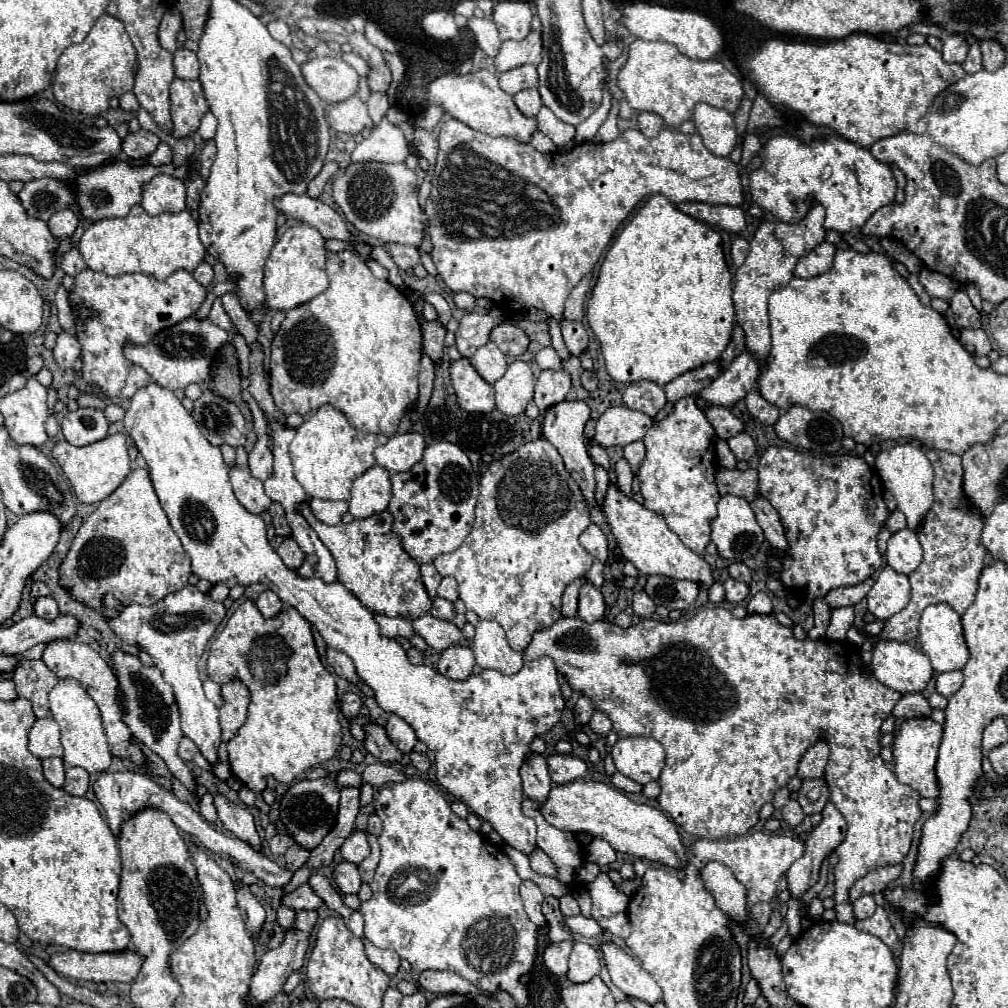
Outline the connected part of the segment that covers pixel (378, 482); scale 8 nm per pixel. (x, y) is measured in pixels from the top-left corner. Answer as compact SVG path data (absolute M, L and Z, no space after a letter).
M374 466L354 480L350 514L354 518L368 518L378 514L386 510L390 496L390 474L382 466Z

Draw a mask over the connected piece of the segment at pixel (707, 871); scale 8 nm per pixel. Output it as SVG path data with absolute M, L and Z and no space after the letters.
M710 862L704 866L700 876L706 888L712 892L716 906L734 922L744 924L748 920L746 888L734 878L732 870L720 862Z

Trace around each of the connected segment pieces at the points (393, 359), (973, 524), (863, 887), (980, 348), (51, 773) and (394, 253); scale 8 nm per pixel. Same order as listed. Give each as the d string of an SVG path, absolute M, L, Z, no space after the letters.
M344 250L344 252L336 252L336 254L328 254L326 260L326 272L330 278L330 286L326 292L318 294L316 298L312 298L310 302L296 306L294 310L286 312L286 318L278 330L278 334L272 340L272 356L270 356L270 382L272 382L272 396L276 406L284 412L284 414L300 414L306 416L308 412L320 408L322 404L332 404L334 408L338 408L340 412L346 414L348 422L362 430L362 432L372 432L372 434L384 434L384 436L394 436L398 430L398 424L402 420L402 416L406 414L406 408L418 398L418 366L420 366L420 356L422 356L422 330L420 330L420 322L416 318L414 306L412 302L404 296L404 292L400 292L396 286L392 286L388 280L378 280L370 268L366 266L366 262L362 262L358 256L354 256L354 252Z
M922 448L928 460L934 466L934 504L922 524L918 526L918 540L924 548L922 564L910 574L912 598L908 606L890 616L884 622L882 638L896 638L902 642L912 642L918 636L920 614L928 604L944 602L950 604L958 614L966 612L966 608L974 602L978 590L978 576L984 568L986 548L980 544L980 534L984 526L982 514L968 502L962 492L962 462L958 454L946 450Z
M902 864L884 866L884 868L868 872L868 876L864 876L852 884L852 888L848 892L848 900L854 902L862 894L874 894L878 890L884 890L892 880L896 880L900 876L900 872L902 872Z
M982 328L980 330L960 330L960 342L972 356L986 356L992 350L990 340Z
M46 758L42 760L42 766L44 766L44 776L50 784L62 788L64 786L64 762L62 758Z
M390 244L388 246L390 256L402 270L410 270L416 264L420 264L420 250L416 246L406 246L406 244Z

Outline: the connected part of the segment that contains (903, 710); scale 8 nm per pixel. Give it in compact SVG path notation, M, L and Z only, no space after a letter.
M906 692L902 694L900 702L894 706L892 710L892 716L894 718L924 718L924 716L930 716L930 704L928 700L920 694L920 692Z

